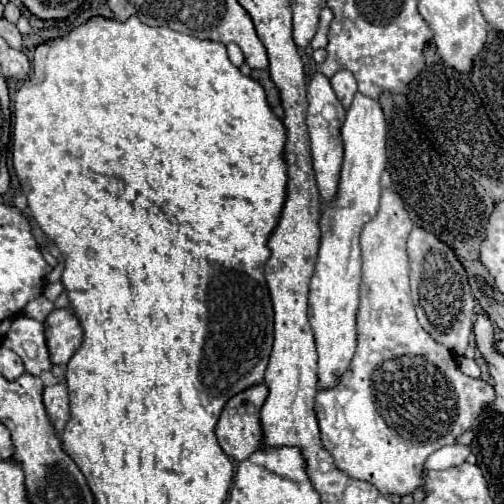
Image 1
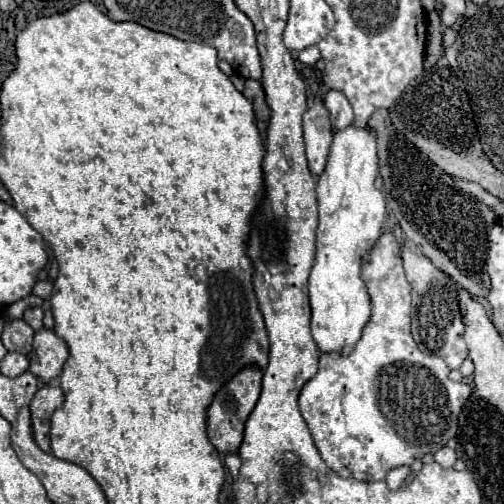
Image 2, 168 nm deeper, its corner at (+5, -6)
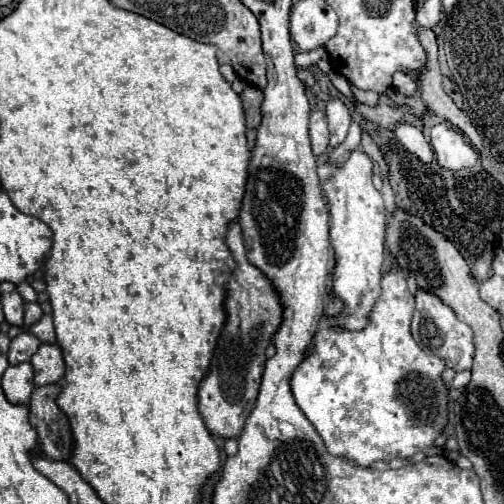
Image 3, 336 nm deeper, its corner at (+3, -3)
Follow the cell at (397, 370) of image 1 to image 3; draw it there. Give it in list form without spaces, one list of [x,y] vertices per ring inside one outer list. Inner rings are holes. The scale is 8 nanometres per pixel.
[[[389,268],[381,286],[383,292],[369,324],[361,332],[349,334],[321,326],[313,338],[311,354],[297,366],[291,378],[295,402],[323,438],[329,454],[351,460],[363,468],[369,468],[377,460],[391,462],[393,458],[409,458],[415,452],[429,448],[449,422],[449,390],[441,380],[445,360],[423,352],[411,336],[415,298],[407,288],[405,274],[397,268]]]

